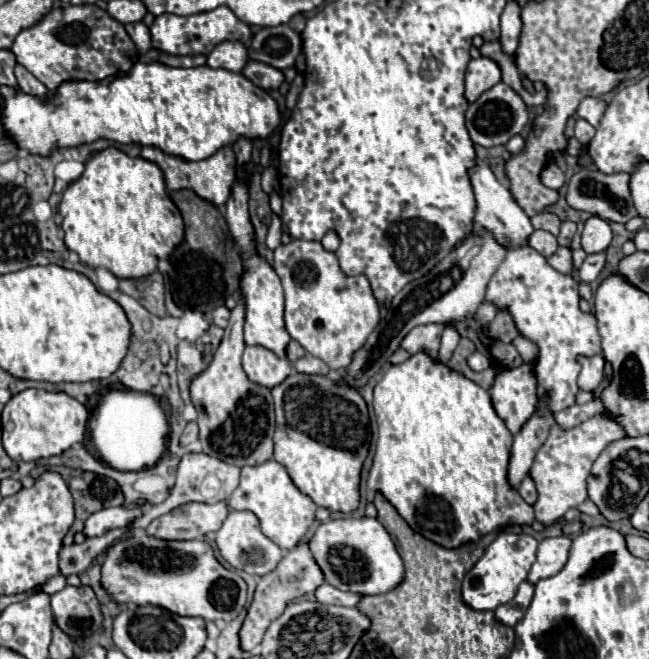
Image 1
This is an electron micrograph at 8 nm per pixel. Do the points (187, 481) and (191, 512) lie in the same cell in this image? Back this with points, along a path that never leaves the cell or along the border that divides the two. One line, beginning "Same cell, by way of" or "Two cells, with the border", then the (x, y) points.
Two cells, with the border (146, 530), (154, 519), (170, 513), (170, 511), (177, 509), (180, 505), (191, 502), (211, 504), (218, 501), (227, 502)

